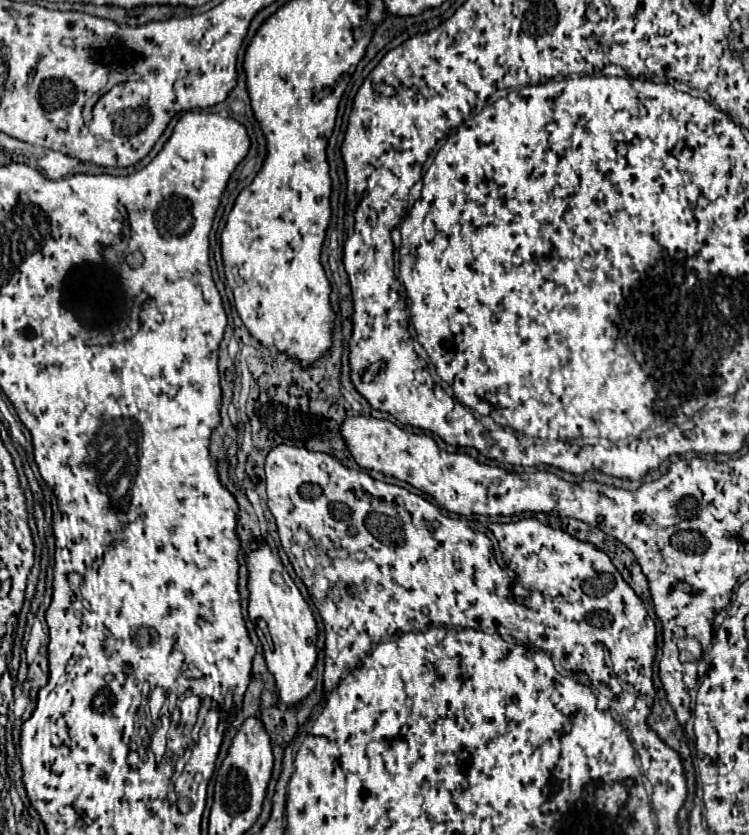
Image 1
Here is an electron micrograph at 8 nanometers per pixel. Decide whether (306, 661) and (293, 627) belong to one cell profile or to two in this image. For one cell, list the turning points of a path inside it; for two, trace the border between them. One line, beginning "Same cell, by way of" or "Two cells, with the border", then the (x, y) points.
Same cell, by way of (296, 644)

